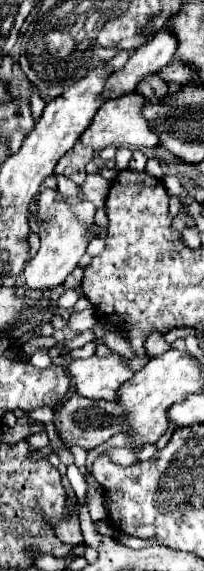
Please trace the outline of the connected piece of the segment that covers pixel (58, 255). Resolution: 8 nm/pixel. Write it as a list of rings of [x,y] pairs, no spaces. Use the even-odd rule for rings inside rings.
[[[44,188],[38,198],[38,236],[40,236],[40,250],[36,256],[32,256],[24,268],[26,286],[32,290],[46,290],[60,286],[64,278],[78,266],[78,260],[86,252],[88,242],[94,238],[92,228],[82,228],[82,224],[72,214],[72,206],[64,202],[64,196],[60,192]]]

